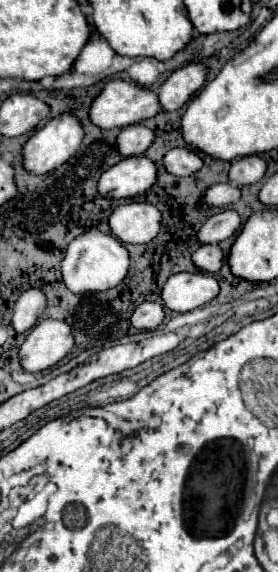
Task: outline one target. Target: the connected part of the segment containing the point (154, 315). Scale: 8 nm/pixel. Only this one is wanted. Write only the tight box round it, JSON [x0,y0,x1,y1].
[132,301,164,329]

